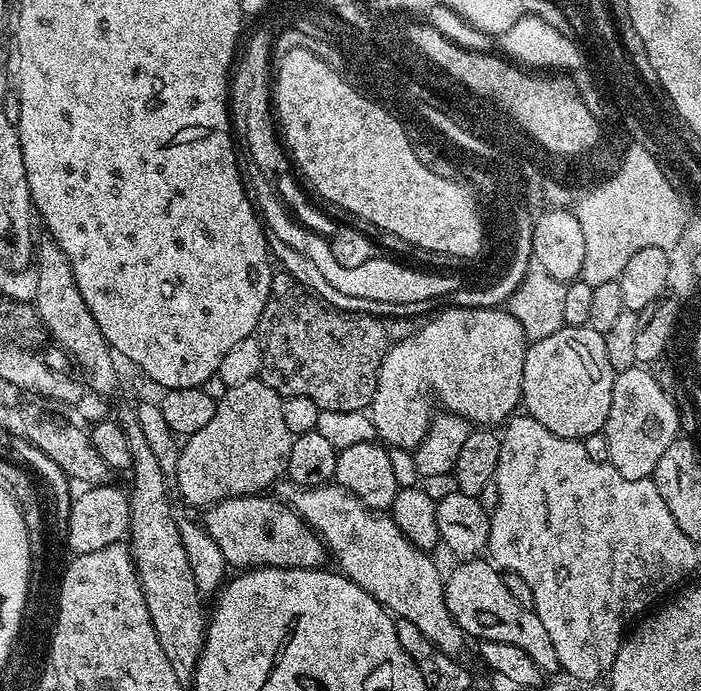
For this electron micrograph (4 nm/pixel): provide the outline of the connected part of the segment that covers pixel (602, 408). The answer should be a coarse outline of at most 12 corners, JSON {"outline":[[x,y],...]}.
{"outline":[[565,326],[529,343],[527,415],[567,440],[608,421],[604,333]]}

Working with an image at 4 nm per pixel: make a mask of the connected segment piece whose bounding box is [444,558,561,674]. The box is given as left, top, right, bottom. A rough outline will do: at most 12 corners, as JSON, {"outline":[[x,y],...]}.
{"outline":[[468,558],[444,597],[465,637],[526,650],[559,673],[558,650],[501,569]]}

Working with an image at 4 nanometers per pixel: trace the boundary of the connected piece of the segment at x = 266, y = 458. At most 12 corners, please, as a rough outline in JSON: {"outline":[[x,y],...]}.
{"outline":[[227,387],[176,456],[180,496],[207,510],[285,475],[284,397]]}

